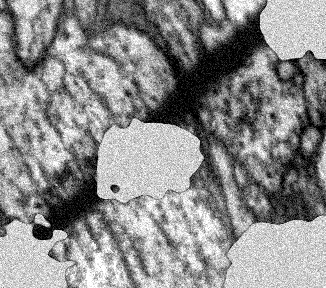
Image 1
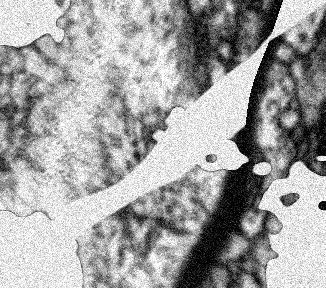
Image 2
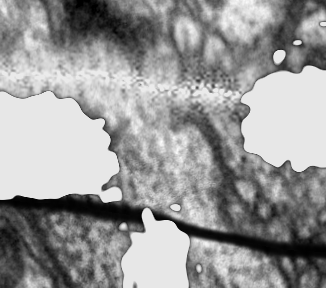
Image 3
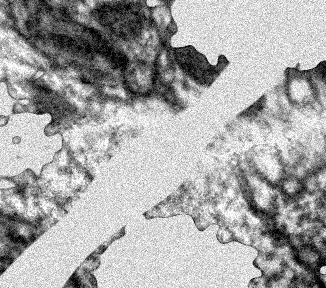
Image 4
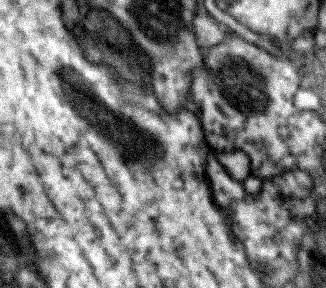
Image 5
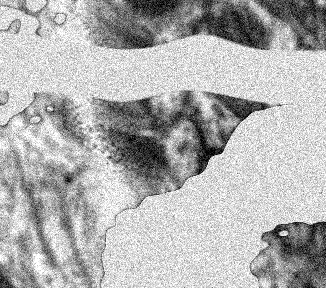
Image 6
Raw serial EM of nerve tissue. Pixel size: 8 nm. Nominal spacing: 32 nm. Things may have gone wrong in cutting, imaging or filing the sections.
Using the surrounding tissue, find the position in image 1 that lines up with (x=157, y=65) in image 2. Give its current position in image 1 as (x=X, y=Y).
(x=176, y=201)

